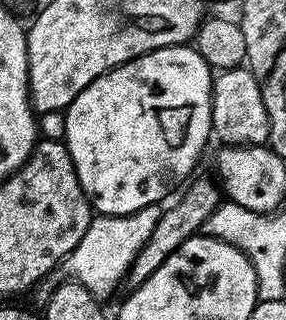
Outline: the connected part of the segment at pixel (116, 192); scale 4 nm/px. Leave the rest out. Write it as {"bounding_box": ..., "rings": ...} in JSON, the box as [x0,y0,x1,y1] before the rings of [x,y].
{"bounding_box":[64,44,213,216],"rings":[[[189,44],[169,45],[117,65],[88,83],[88,87],[84,87],[84,91],[72,99],[72,103],[64,110],[64,140],[72,155],[80,187],[95,214],[128,216],[149,205],[164,202],[174,188],[177,190],[191,180],[190,172],[197,167],[206,144],[212,141],[213,86],[210,65],[198,54],[197,49]]]}

